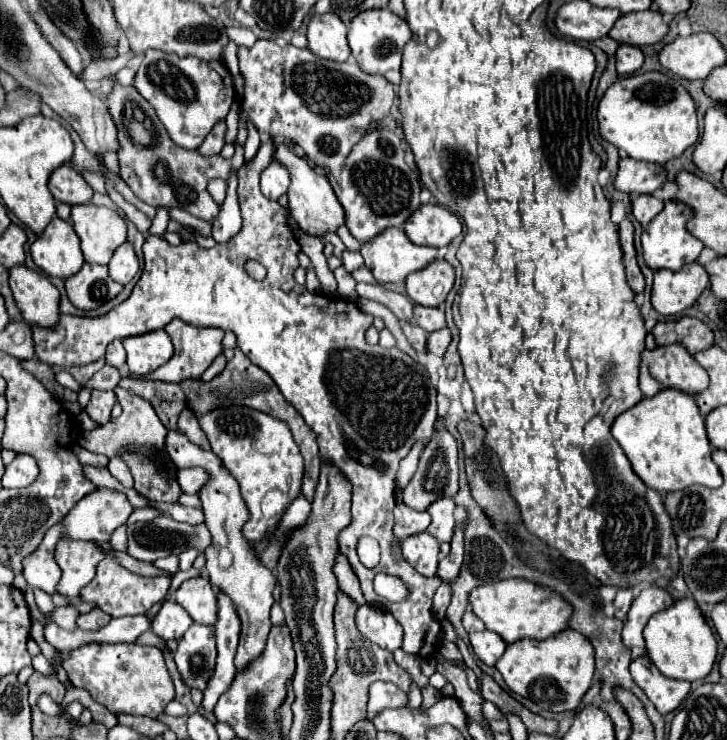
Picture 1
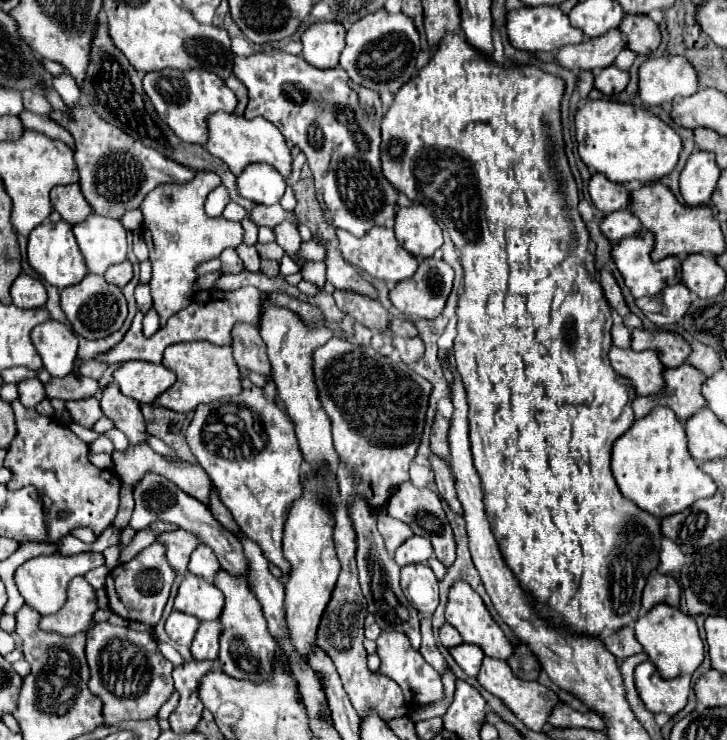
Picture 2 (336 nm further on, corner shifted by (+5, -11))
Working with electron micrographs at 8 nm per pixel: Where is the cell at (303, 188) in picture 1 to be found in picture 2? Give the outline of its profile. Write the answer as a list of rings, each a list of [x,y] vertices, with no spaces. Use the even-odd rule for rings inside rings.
[[[216,112],[214,116],[208,118],[208,128],[210,128],[210,140],[206,144],[208,152],[212,156],[220,158],[222,162],[226,162],[234,176],[240,176],[240,172],[244,172],[244,168],[254,162],[266,162],[266,164],[274,166],[282,176],[290,176],[290,172],[292,172],[290,148],[286,146],[282,132],[268,120],[264,120],[260,116],[246,120],[244,116]]]

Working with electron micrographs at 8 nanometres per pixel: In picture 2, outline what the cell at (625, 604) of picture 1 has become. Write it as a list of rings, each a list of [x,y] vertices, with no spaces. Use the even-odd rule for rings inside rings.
[[[624,626],[620,628],[620,632],[612,632],[606,640],[604,640],[606,648],[620,660],[636,654],[636,652],[642,652],[638,640],[634,638],[634,630],[632,626]]]

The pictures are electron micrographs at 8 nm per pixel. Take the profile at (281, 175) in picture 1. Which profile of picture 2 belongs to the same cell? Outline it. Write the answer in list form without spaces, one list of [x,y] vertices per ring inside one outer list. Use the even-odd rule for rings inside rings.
[[[250,164],[236,178],[236,184],[238,184],[238,192],[244,198],[264,206],[278,204],[286,188],[284,178],[270,164]]]

